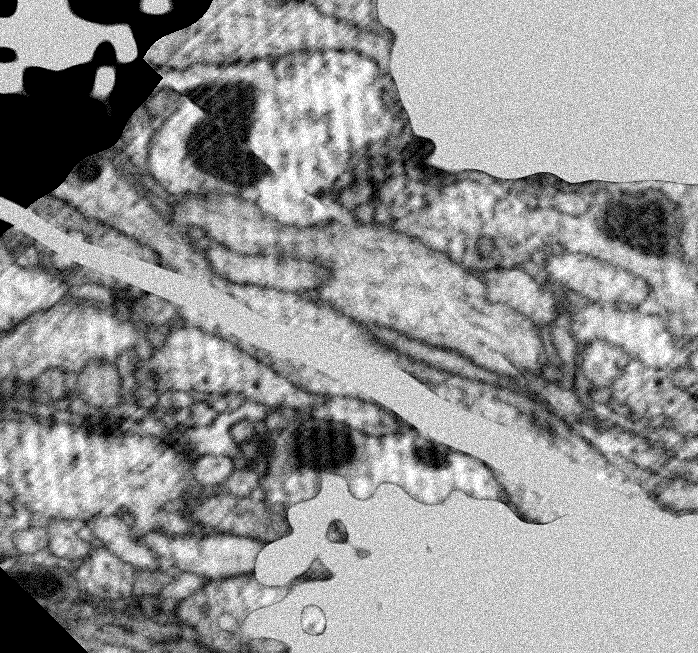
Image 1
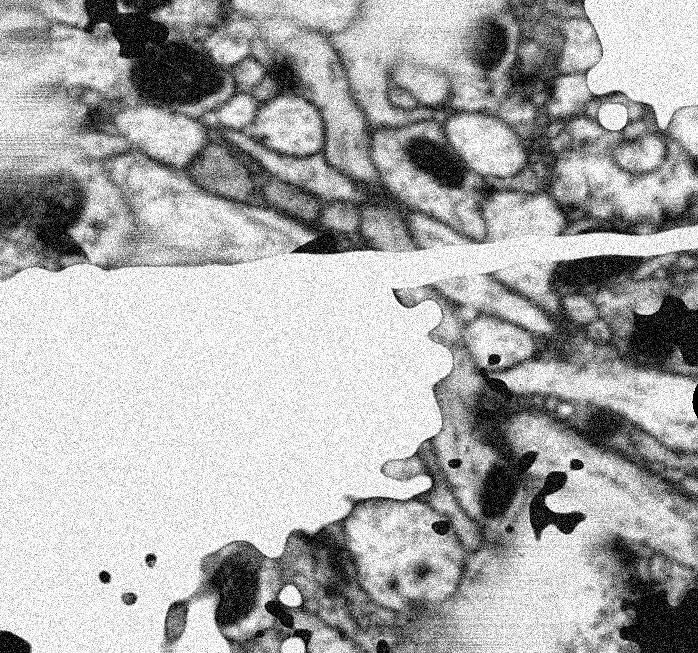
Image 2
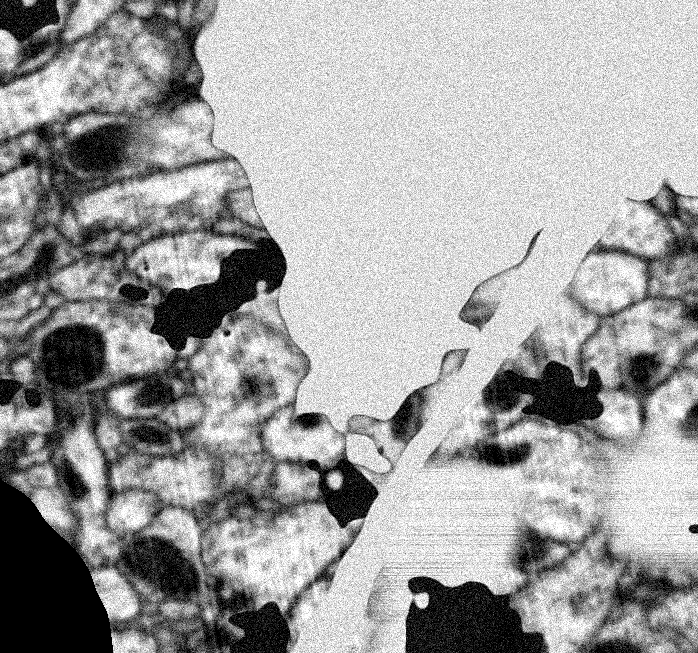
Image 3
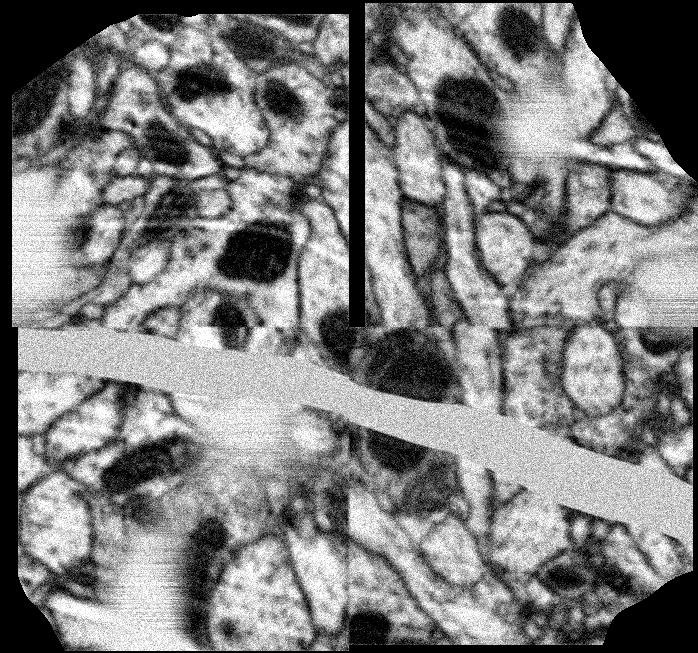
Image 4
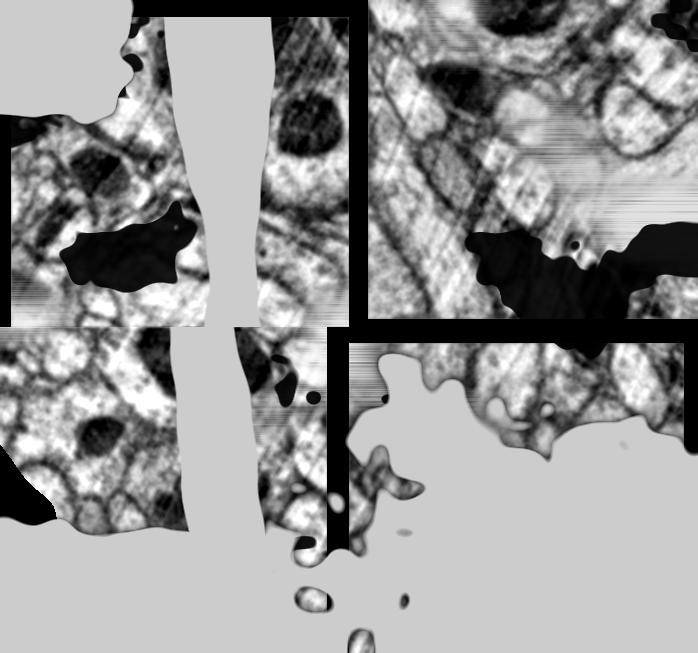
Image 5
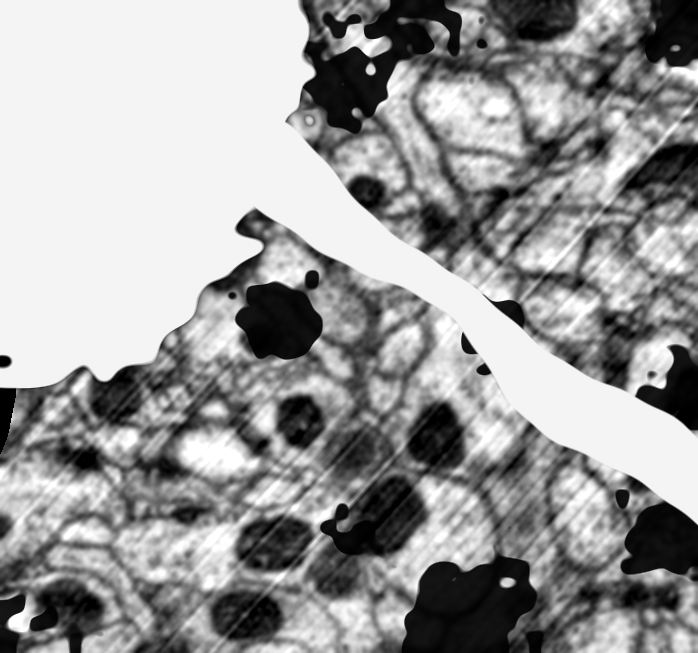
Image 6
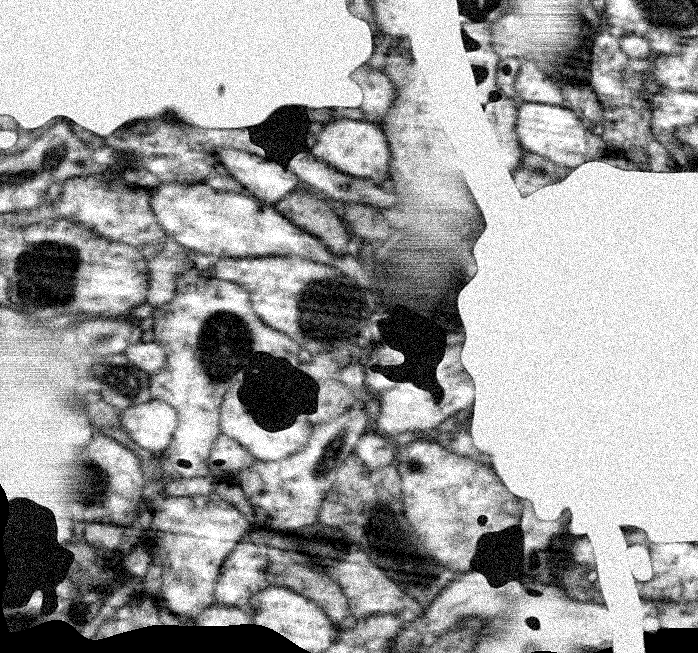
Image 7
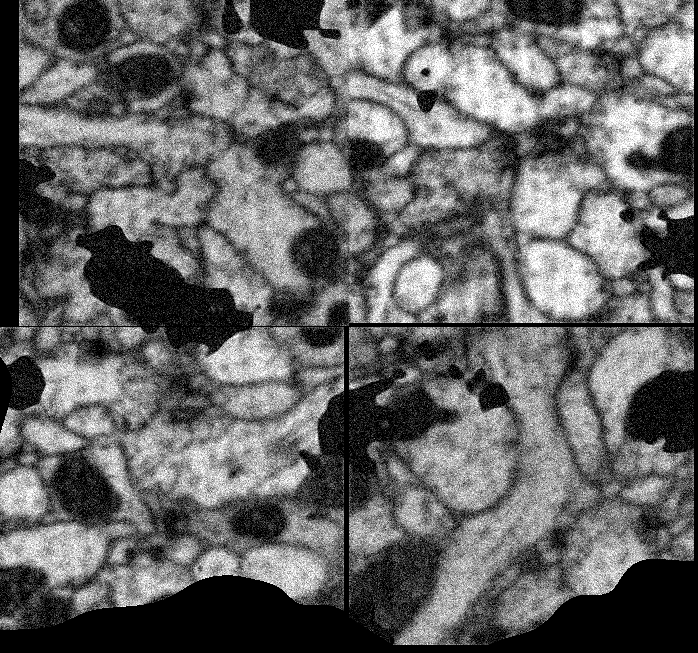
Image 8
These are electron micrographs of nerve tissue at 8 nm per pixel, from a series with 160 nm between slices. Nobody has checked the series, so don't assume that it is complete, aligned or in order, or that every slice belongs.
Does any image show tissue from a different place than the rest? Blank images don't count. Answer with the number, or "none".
1

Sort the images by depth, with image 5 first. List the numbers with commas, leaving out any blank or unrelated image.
5, 2, 4, 7, 3, 8, 6

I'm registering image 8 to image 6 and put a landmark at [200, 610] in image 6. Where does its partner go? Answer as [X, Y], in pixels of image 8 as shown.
[200, 512]

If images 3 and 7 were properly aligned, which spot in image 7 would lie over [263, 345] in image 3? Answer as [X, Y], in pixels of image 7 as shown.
[244, 314]

